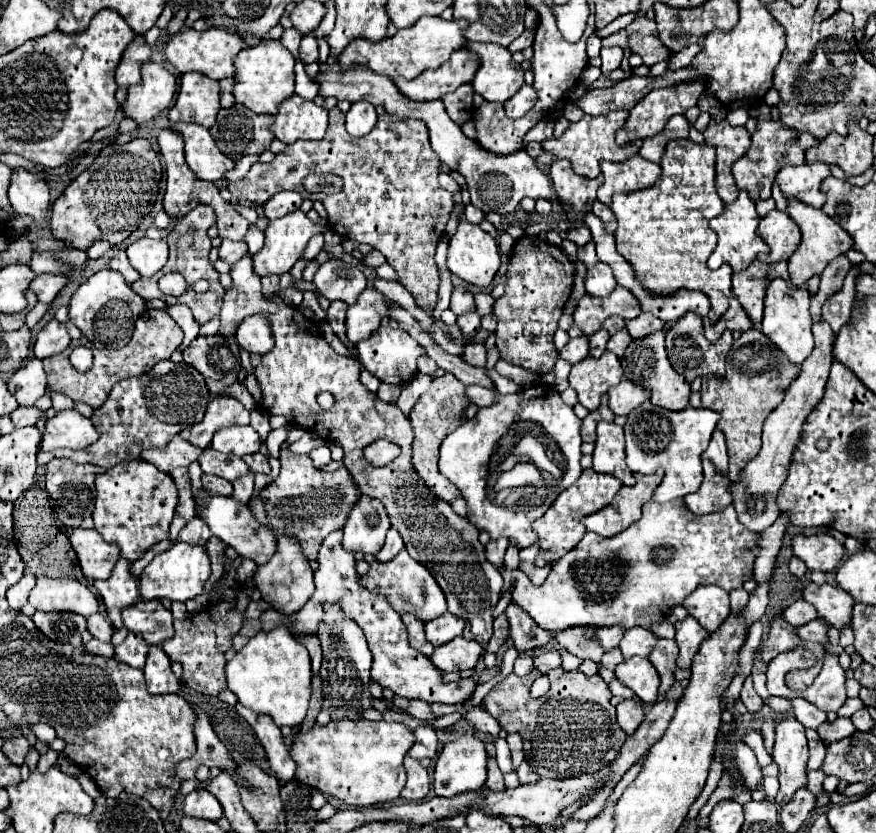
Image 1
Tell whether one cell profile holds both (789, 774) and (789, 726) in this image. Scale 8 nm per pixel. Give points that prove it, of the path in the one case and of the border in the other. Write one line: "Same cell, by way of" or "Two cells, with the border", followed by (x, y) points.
Same cell, by way of (794, 762)

